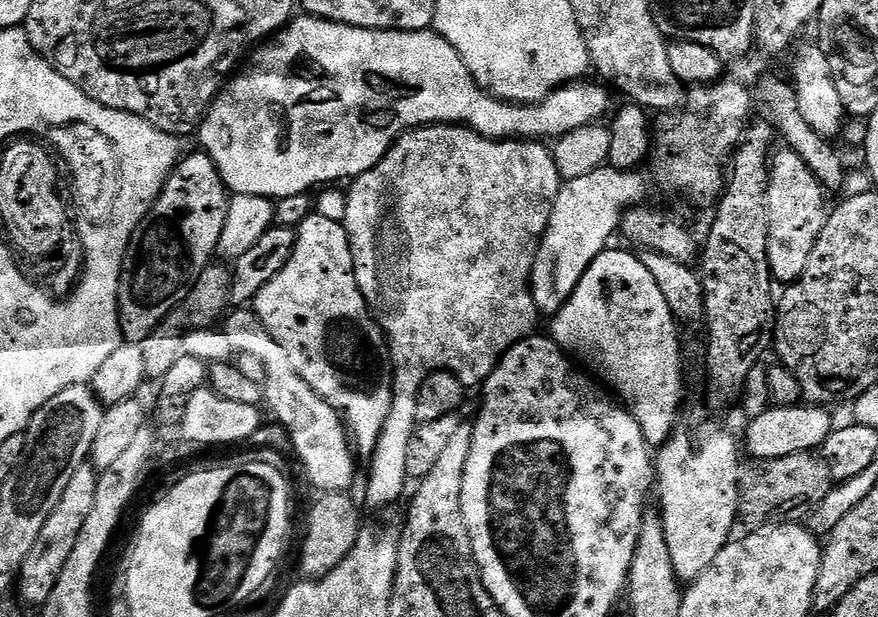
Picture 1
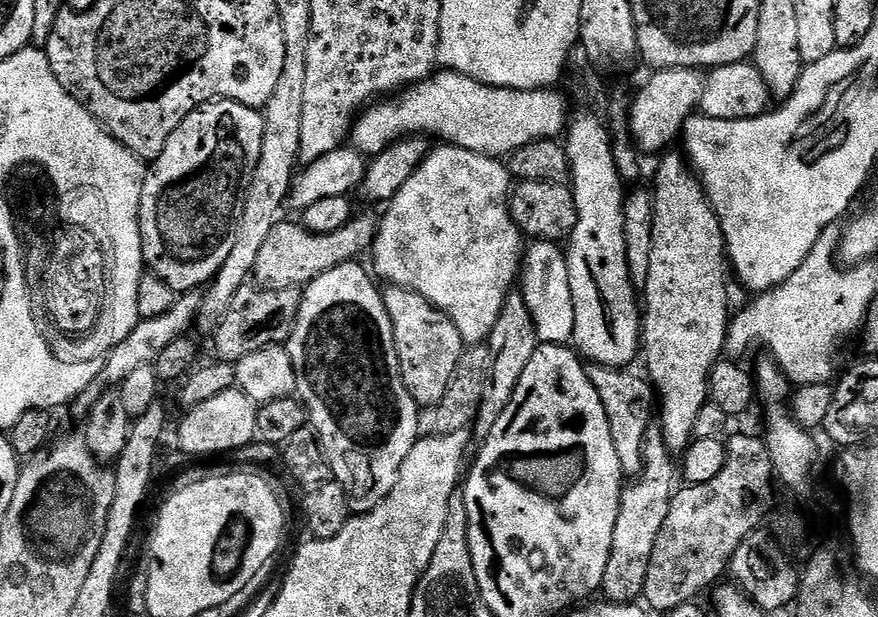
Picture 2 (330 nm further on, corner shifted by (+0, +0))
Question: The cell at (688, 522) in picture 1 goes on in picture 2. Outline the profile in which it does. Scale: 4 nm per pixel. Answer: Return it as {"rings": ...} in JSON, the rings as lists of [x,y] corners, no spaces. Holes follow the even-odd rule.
{"rings":[[[665,155],[660,169],[656,172],[656,188],[654,187],[654,251],[650,253],[650,274],[646,274],[646,282],[642,285],[642,360],[648,363],[647,379],[650,381],[655,395],[658,397],[658,426],[664,431],[666,446],[674,454],[683,454],[694,439],[694,426],[698,422],[698,413],[702,406],[709,403],[709,380],[711,372],[717,363],[725,355],[728,347],[728,326],[730,323],[730,311],[728,312],[728,276],[730,280],[730,264],[726,259],[726,245],[724,243],[724,231],[720,225],[720,219],[708,195],[704,192],[704,186],[694,175],[687,159],[683,155]]]}

